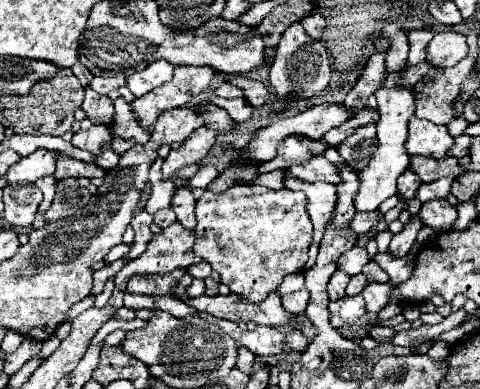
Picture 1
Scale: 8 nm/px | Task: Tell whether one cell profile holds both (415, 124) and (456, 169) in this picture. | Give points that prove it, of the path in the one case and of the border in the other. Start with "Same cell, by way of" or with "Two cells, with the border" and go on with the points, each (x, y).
Two cells, with the border (411, 158), (422, 156), (423, 158), (445, 159), (448, 156)

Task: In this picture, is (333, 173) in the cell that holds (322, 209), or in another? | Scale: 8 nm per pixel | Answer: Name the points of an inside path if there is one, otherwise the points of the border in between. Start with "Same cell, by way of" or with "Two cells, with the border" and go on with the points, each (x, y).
Two cells, with the border (289, 172), (292, 177), (306, 183), (324, 182), (337, 186)

